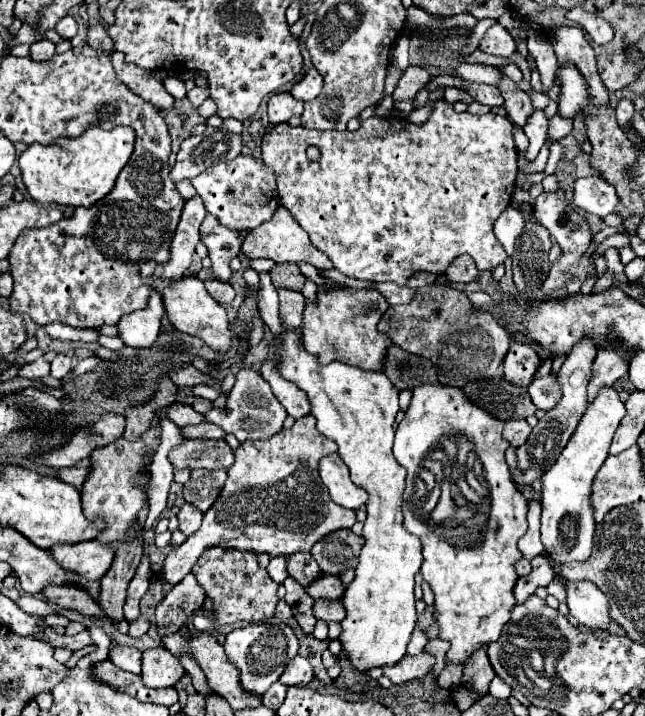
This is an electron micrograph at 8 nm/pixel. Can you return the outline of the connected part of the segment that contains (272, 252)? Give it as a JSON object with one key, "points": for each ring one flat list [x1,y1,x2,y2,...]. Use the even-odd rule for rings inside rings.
{"points":[[282,206,276,210,276,214,264,222,264,226,258,226,256,230,250,230,248,236,244,238,242,244,242,254,246,258,270,258,274,262,292,262,292,264,300,264,300,262,308,262,312,266,316,266,318,270,332,270,332,262,328,262,324,258,324,254,320,254,310,242,308,242,308,234,304,234,304,230,298,226,298,222,292,218,292,214,288,214,288,210,284,210]]}

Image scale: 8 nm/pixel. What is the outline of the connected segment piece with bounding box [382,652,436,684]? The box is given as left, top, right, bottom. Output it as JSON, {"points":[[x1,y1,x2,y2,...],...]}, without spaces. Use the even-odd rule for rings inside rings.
{"points":[[418,654,418,656,404,656,396,666,386,666,382,668,384,676,388,676,394,684,402,684,402,682,408,682,408,680,414,680,414,678,424,678,432,666,434,666,434,656,430,654]]}

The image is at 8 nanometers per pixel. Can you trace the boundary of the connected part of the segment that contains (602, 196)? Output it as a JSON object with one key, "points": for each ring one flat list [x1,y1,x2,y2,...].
{"points":[[588,176,588,178,578,178,574,184,576,192,572,198,572,204,584,212,596,214,600,218,608,216,614,212,618,196,608,182,604,182,600,176]]}

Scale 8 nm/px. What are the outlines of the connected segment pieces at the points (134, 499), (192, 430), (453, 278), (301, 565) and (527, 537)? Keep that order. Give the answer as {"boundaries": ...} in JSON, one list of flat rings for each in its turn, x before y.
{"boundaries":[[[152,426,140,440,136,442,126,442,124,438,118,440,116,444,104,446,96,452,92,452,92,470,88,480,82,486,82,506,86,512,86,518,104,518,106,528,98,536,100,542,112,544,116,540,122,540,126,536,126,530,136,522,136,516,144,502,148,500,146,488,142,490,140,486,134,486,132,480,142,476,144,470,144,452,146,450,156,450,160,444,160,426]],[[198,424,198,426,182,426,182,436,184,438,210,438,210,440,216,440,216,438,224,438,224,432,220,430,220,426,212,426,212,424]],[[462,256,462,258,456,258,456,260,452,262,452,266,448,266,446,276,448,276,450,282,468,284,468,282,474,282,474,280,478,278,478,268,476,268,476,264,472,262,472,258]],[[310,552,288,554,288,568,286,570,288,570,288,576,292,576,302,586,308,586,308,582,312,582,312,578,320,576,320,566,312,558]],[[530,502,528,532,520,538,520,552,526,560,532,560,534,556,544,552,544,546,540,542,540,504,536,502]]]}

